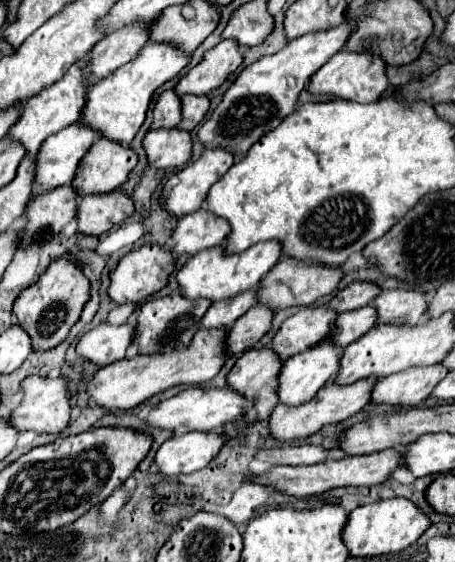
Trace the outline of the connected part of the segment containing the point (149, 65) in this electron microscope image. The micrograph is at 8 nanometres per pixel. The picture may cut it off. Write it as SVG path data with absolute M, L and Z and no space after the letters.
M148 42L134 60L120 66L110 76L86 90L86 104L78 122L88 128L94 128L94 132L102 138L128 144L136 136L138 128L146 118L146 110L154 90L162 86L166 80L174 78L188 62L190 56L182 50L176 50L170 44Z

